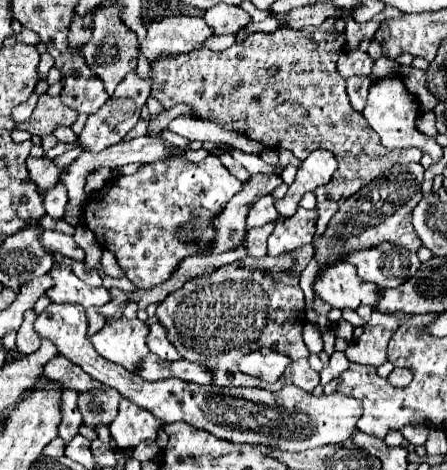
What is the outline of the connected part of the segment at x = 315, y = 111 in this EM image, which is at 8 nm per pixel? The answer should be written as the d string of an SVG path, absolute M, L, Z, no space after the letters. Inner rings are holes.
M328 19L318 27L302 27L300 31L282 27L276 29L274 33L256 33L250 35L244 45L232 45L226 51L210 51L208 47L200 47L198 51L190 51L186 55L162 57L150 65L150 71L156 77L152 97L156 97L166 109L178 103L190 103L200 117L218 121L228 131L236 131L240 135L246 135L248 139L262 141L270 149L288 149L298 159L306 159L310 151L318 147L332 151L334 157L338 159L338 170L331 181L323 187L318 187L314 194L317 203L344 201L350 195L354 195L354 191L360 191L366 183L370 183L386 169L390 169L394 163L420 161L422 151L418 149L398 151L382 147L378 133L372 131L364 115L354 111L354 107L350 107L344 77L338 73L336 67L338 57L342 55L342 47L346 47L346 33L336 35L334 23L336 19ZM272 67L278 69L276 75L270 73Z

